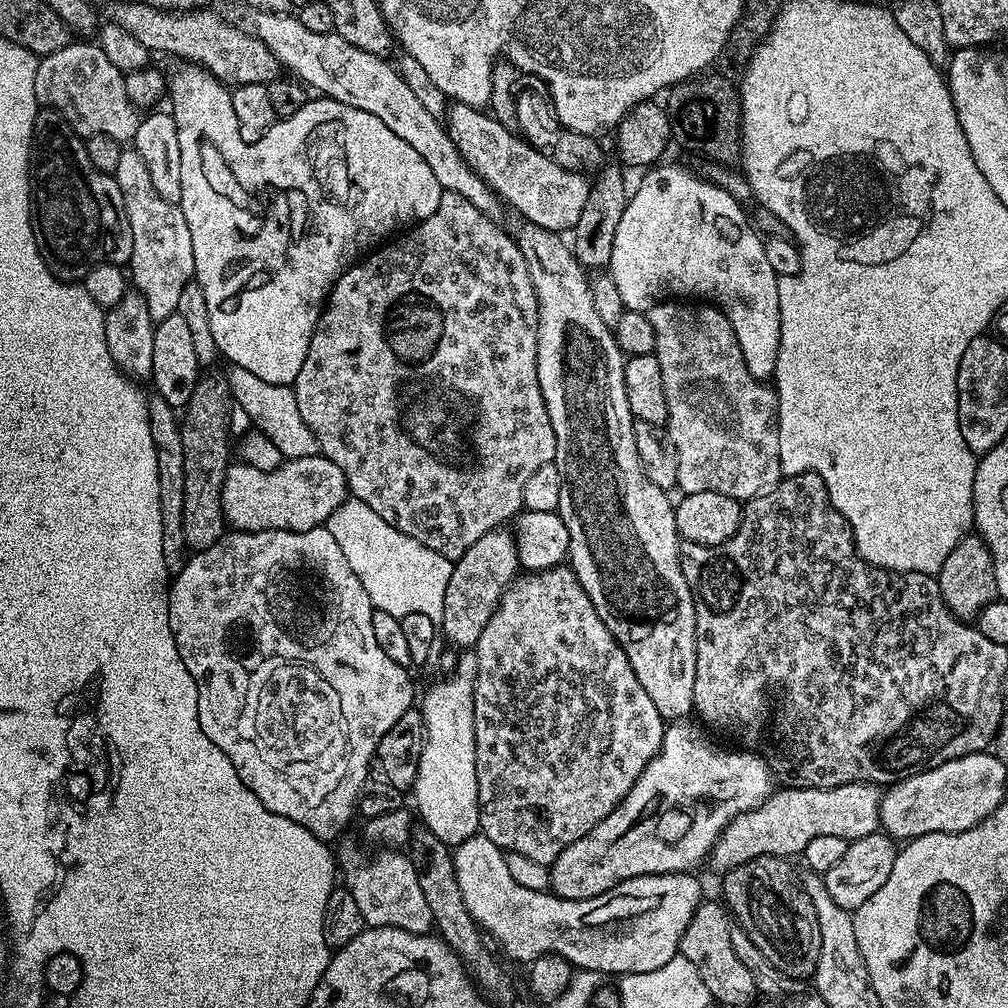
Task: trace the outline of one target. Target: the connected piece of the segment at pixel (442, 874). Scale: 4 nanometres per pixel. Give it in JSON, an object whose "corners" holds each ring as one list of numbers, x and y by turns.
{"corners":[[423,826,413,827,411,848,410,859,416,867,418,886,422,886,422,894,430,906,432,923,440,939,445,940,454,950,454,954,458,954,458,958,468,969,473,981,479,985,483,995,493,1005,510,1003,516,996,515,990,512,989,512,980,504,973,503,966,492,957,491,950,484,945,485,933,466,910,466,902,462,902,462,890,454,874,453,849,443,844,429,828]]}

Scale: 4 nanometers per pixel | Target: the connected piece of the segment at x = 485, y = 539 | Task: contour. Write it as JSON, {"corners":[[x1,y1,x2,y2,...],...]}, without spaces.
{"corners":[[499,528,486,533,453,563,449,585,446,586,440,630,447,643,457,649,475,647,505,590,519,573,519,545,513,533,506,531]]}

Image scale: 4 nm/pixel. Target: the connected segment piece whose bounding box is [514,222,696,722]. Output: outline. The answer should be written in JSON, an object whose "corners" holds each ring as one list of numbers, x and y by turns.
{"corners":[[521,223,520,233,514,239,526,258,526,266,530,270,530,282,534,282,534,290,540,306,540,326,538,328,538,386,542,390,542,398,546,402,546,410,550,414,550,422,554,426,556,439,555,464,562,470,562,498,558,498,558,511,562,522,566,522,566,530,570,530,570,546,568,560,572,573,578,578,582,590,594,602,594,610,614,634,614,638,624,648,626,658,638,678,642,682,642,690,650,694,654,706,658,706,658,714,665,722,680,722,693,715,694,709,694,674,696,673,696,603,692,597,690,586,683,576,680,565,680,545,682,543,676,532,676,510,670,506,668,493,665,489,654,486,650,478,642,470,642,462,638,458,638,446,634,442,634,417,630,410,630,402,626,402,626,382,624,381,624,362,626,356,616,344,613,329,602,318,598,318,598,310,594,310,592,285,589,273,576,260,569,241,561,233,551,232,537,224]]}

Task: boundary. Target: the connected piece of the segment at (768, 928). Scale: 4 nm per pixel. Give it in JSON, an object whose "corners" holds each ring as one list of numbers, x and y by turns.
{"corners":[[763,856,742,862,742,866,723,873,722,900,730,909,735,923,746,930,750,942,770,958,773,966,782,974,803,981,811,977,818,966,820,927,818,914,814,914,814,902,792,877,788,864,783,856]]}

